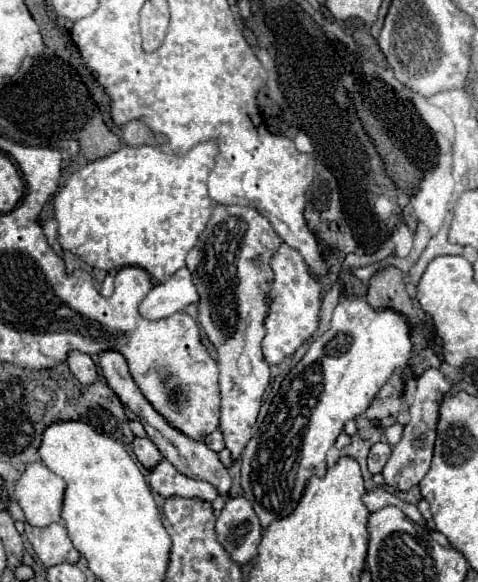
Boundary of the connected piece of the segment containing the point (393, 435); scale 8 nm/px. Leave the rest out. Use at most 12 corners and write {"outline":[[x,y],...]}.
{"outline":[[394,423],[384,429],[384,437],[394,447],[402,439],[404,427]]}

